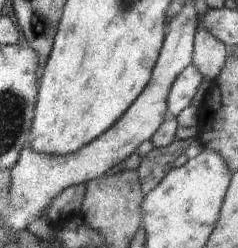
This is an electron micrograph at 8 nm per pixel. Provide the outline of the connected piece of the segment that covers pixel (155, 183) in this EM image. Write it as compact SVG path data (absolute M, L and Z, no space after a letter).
M190 139L176 140L170 146L155 147L151 153L145 156L138 168L144 194L150 194L164 182L166 176L176 166L176 158L185 153L190 143Z

